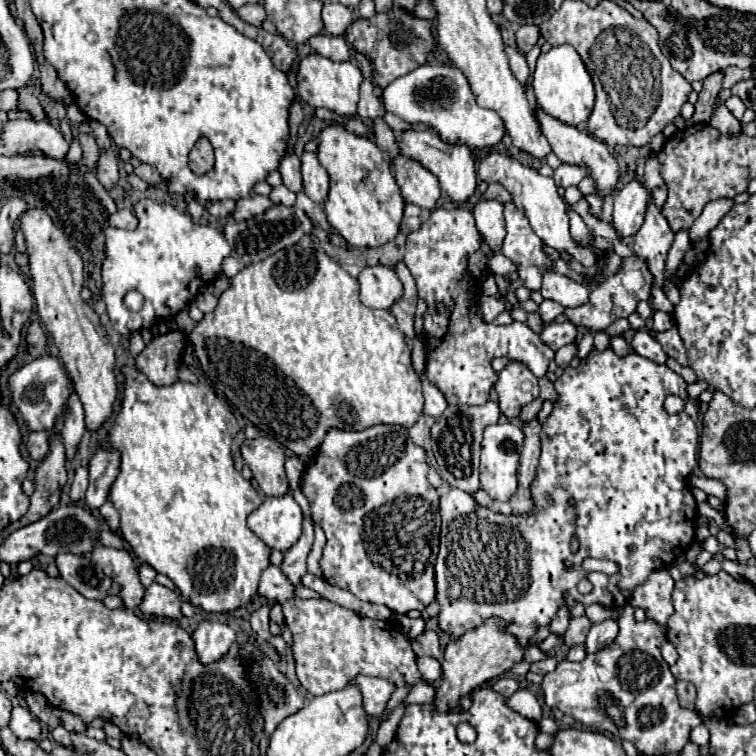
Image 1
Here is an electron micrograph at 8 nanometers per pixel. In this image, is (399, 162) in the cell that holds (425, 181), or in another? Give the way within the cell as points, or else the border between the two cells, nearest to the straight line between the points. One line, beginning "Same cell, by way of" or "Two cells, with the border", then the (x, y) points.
Same cell, by way of (408, 164)

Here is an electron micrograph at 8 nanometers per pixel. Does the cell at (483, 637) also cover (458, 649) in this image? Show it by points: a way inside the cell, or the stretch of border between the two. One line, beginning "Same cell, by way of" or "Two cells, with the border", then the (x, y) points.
Same cell, by way of (470, 639)

